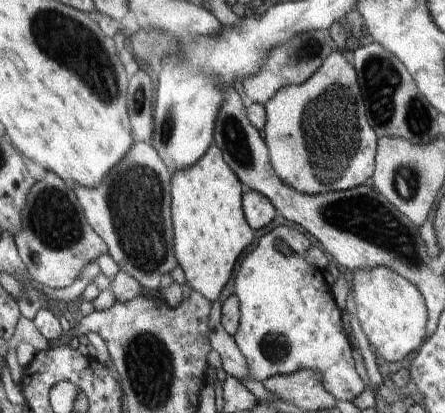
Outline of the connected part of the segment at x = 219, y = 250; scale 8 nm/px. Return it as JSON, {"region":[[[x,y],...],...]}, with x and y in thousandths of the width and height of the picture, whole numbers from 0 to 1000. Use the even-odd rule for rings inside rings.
{"region":[[[479,346],[438,400],[391,414],[382,446],[382,518],[400,642],[434,702],[454,709],[472,731],[488,729],[524,666],[537,617],[573,579],[548,523],[542,436]]]}

